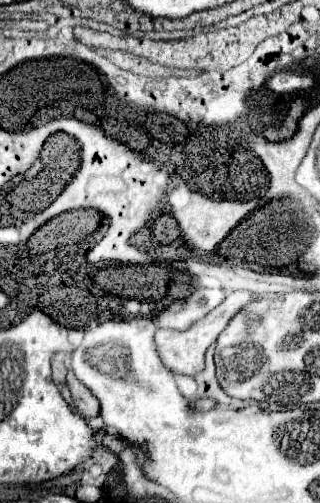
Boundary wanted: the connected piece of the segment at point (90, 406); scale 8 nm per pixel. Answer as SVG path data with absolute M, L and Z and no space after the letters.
M71 371L67 373L67 385L71 389L71 397L75 401L77 413L81 413L83 417L97 417L99 415L99 407L101 407L97 397Z

